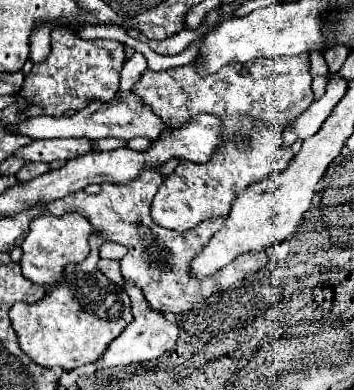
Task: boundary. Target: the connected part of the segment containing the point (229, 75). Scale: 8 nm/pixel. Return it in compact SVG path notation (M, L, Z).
M302 53L298 57L280 57L280 59L258 59L250 61L246 65L226 65L218 73L212 75L200 75L198 65L184 65L184 67L174 67L164 73L152 73L144 71L140 81L134 85L134 93L146 101L146 105L152 107L152 111L166 121L170 127L174 125L184 125L192 115L200 113L210 113L222 119L222 125L228 127L228 145L218 145L218 151L210 157L210 161L202 165L194 165L190 161L181 161L178 169L162 181L158 193L154 195L152 201L152 219L156 225L172 229L172 231L190 231L198 223L212 219L212 217L226 217L232 201L242 189L248 185L262 181L268 175L274 175L282 169L292 159L292 149L284 145L282 133L284 129L304 111L310 107L314 101L312 95L312 75L310 75L310 59L308 53Z

